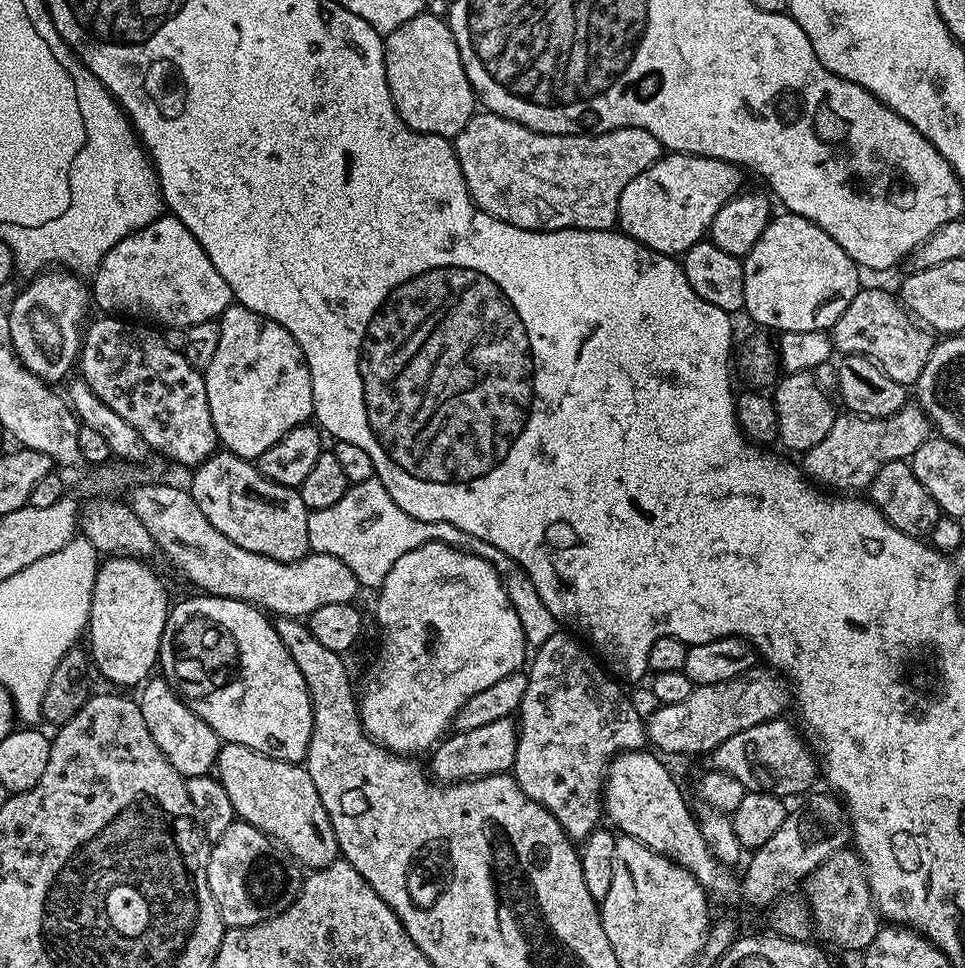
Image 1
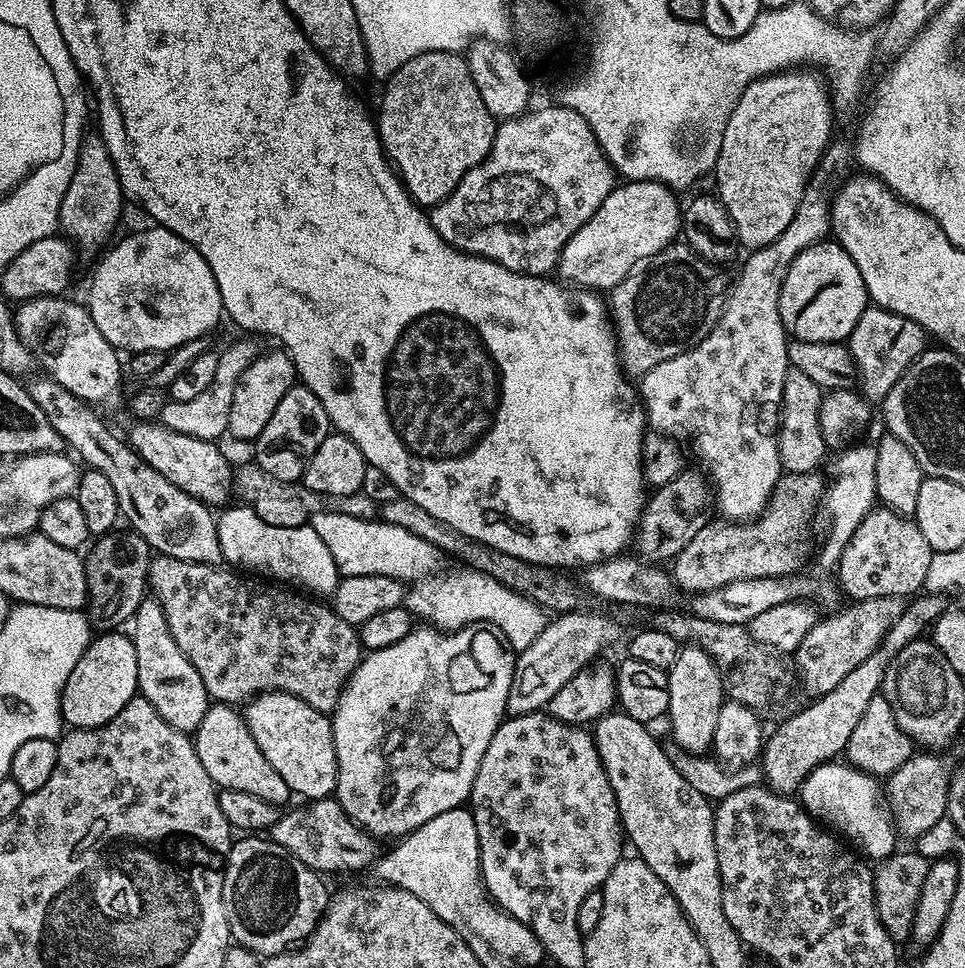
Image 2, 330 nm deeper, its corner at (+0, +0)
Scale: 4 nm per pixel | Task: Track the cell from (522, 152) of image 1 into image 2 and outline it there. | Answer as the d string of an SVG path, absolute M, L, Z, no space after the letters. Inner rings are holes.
M561 106L508 118L496 129L490 154L462 178L451 195L431 209L432 229L449 248L500 264L510 272L544 276L553 271L566 242L617 187L618 176L586 120Z

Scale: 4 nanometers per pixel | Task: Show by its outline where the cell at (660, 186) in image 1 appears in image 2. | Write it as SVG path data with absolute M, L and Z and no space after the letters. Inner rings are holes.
M655 180L624 182L613 188L612 193L602 202L602 206L594 210L592 217L569 238L561 250L558 261L561 278L584 290L615 288L618 282L622 282L622 278L626 278L626 274L630 274L635 264L649 260L677 239L682 228L682 204L676 201L675 196L677 195L671 189L664 184L657 184Z

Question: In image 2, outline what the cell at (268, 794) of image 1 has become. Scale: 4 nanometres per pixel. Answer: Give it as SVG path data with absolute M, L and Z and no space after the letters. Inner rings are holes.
M219 702L208 707L194 733L198 762L206 766L206 774L210 774L217 789L242 790L271 804L287 805L290 793L286 782L278 770L266 762L266 754L258 750L258 742L254 742L254 734L248 729L247 719L236 712L239 711L235 707Z

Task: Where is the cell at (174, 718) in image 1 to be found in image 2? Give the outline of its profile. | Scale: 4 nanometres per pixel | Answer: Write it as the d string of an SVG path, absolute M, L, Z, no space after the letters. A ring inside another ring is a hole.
M146 598L138 606L136 615L131 621L130 635L132 645L136 651L138 662L138 682L136 683L139 695L148 699L162 714L162 718L170 726L185 734L195 733L195 730L208 707L210 697L206 686L202 686L202 678L194 666L178 650L178 642L170 634L170 626L166 622L166 614L162 610L159 600Z

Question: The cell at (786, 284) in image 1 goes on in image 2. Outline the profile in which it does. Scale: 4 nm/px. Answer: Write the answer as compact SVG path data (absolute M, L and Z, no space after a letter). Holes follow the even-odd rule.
M825 238L792 258L780 282L780 312L784 327L797 341L835 344L847 341L858 318L869 307L868 291L854 258L835 239Z

